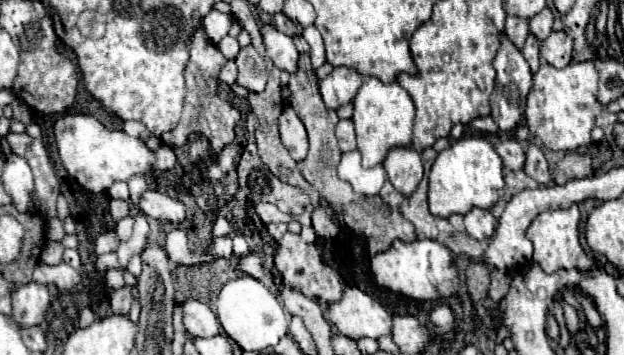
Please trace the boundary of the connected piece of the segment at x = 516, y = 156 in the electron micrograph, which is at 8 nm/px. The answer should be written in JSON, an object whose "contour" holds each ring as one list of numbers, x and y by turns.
{"contour":[[510,138,510,140,504,140,496,146,496,152,498,156,502,158,504,162,504,168,508,170,522,170,524,168,524,148,520,146,518,140]]}

